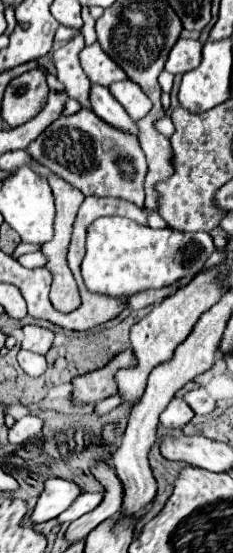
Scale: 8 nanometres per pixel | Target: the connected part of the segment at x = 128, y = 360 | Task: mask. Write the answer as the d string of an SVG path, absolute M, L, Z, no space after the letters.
M121 351L105 367L75 377L71 401L77 405L95 405L95 403L115 395L117 393L117 385L113 379L115 371L121 367L133 367L135 363L137 361L135 361L135 355L131 351L125 351L125 353Z

